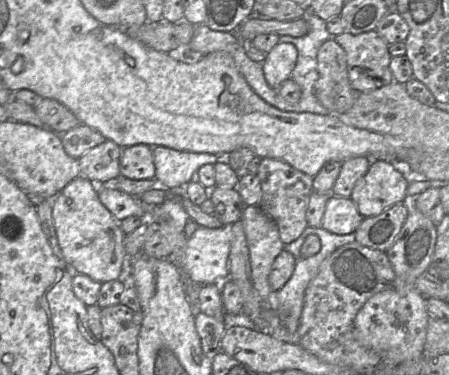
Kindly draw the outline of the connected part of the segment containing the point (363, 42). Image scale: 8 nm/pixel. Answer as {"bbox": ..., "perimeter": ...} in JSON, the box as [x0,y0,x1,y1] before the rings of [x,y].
{"bbox":[333,30,394,91],"perimeter":[[[376,30],[357,35],[344,32],[333,39],[346,53],[348,77],[353,89],[372,91],[394,81],[389,44]]]}

